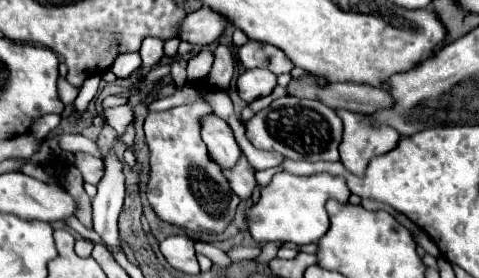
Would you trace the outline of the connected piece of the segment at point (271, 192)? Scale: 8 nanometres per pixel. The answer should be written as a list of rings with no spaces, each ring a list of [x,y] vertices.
[[[277,173],[273,175],[271,183],[261,189],[259,201],[245,211],[245,221],[251,237],[257,243],[271,243],[271,241],[283,241],[295,245],[315,243],[329,229],[329,217],[325,209],[327,199],[337,199],[341,203],[347,203],[349,195],[351,191],[347,189],[343,177],[333,177],[327,173],[319,173],[311,177]]]

